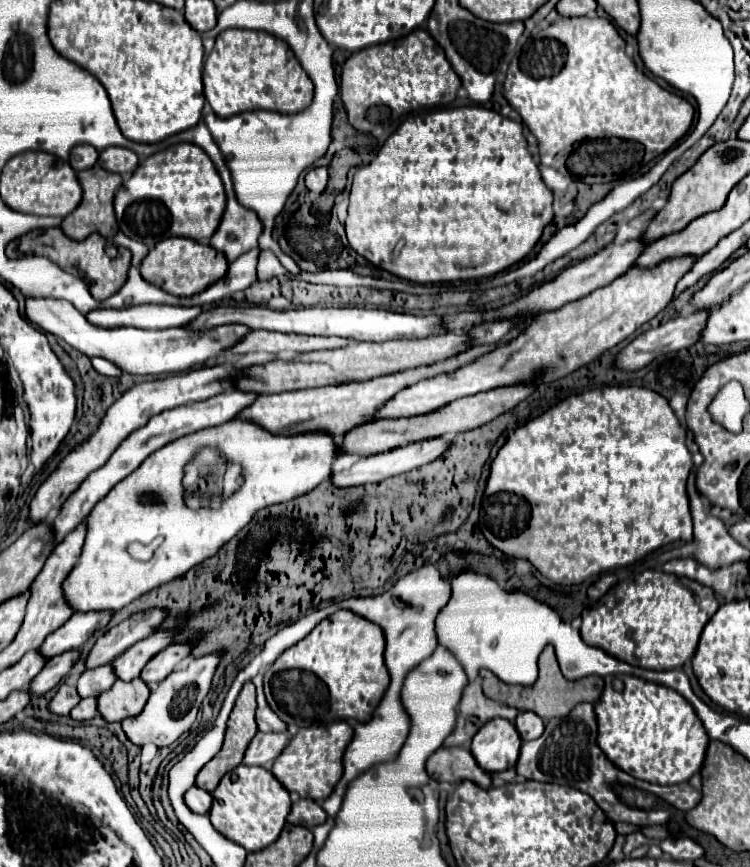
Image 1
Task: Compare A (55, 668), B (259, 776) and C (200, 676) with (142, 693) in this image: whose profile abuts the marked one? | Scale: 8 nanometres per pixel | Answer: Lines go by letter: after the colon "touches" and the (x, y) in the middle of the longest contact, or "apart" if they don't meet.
A: apart
B: apart
C: touches (142, 708)

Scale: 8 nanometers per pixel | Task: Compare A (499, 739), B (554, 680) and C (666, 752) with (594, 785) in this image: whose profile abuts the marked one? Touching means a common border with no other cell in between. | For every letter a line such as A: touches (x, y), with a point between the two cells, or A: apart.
A: touches (519, 753)
B: touches (570, 710)
C: touches (597, 732)

